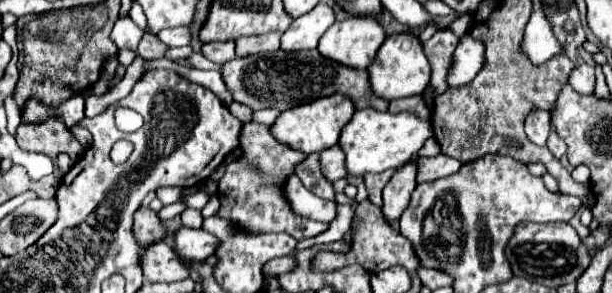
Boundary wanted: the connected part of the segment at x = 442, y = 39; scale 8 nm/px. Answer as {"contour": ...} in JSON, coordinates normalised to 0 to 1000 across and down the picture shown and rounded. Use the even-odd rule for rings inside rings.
{"contour":[[[734,99],[714,106],[701,140],[694,140],[694,188],[704,215],[701,290],[711,311],[708,338],[714,338],[730,304],[730,242],[737,229],[737,195],[740,195],[747,147],[750,147],[750,126]]]}

